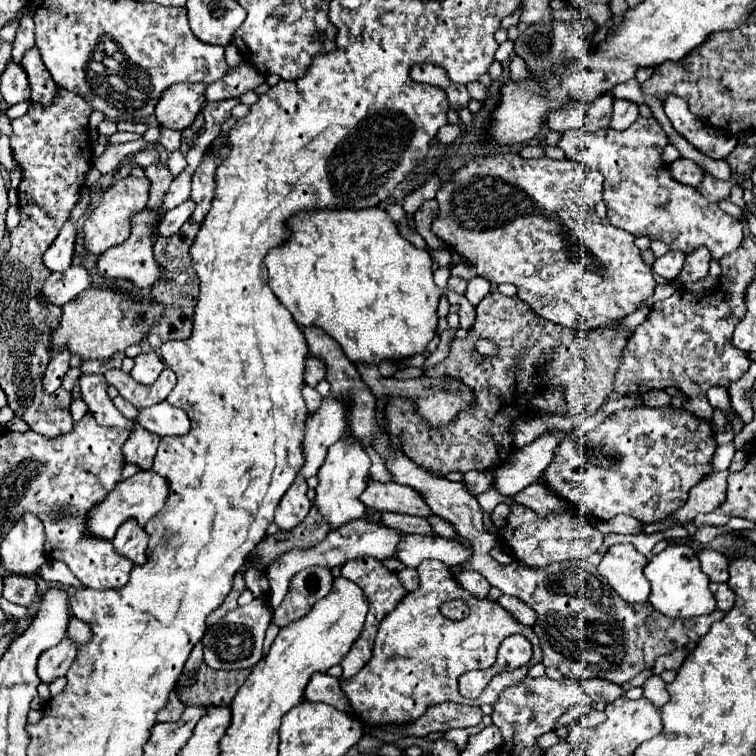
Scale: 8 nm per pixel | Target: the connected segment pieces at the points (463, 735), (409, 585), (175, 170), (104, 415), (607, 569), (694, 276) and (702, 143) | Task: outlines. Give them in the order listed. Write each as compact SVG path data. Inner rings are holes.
M477 726L477 728L449 730L449 732L445 732L445 734L443 734L443 738L445 738L445 740L449 740L449 742L455 742L455 744L457 744L457 750L459 750L459 752L463 752L463 748L465 748L465 746L467 746L467 742L469 742L469 732L479 732L479 726Z
M401 570L401 572L397 572L397 578L401 580L401 586L405 588L405 590L413 590L413 588L417 588L417 584L419 584L419 578L417 578L417 572L415 570Z
M173 152L173 154L169 156L167 168L169 168L169 172L171 172L173 176L177 176L179 172L183 172L185 166L187 166L187 160L185 160L185 156L183 156L181 152Z
M103 374L81 376L79 378L79 388L81 388L81 396L87 402L89 412L95 416L97 424L109 426L109 428L125 428L125 430L131 430L135 426L109 400L107 384L105 384Z
M615 544L607 550L597 572L613 586L613 590L631 604L647 602L651 584L643 576L647 558L635 550L633 544Z
M705 246L697 248L695 252L687 254L685 258L685 266L681 270L681 274L675 278L679 284L685 284L685 282L697 282L701 278L707 276L709 272L709 262L711 262L711 254Z
M669 94L663 100L663 108L669 120L673 122L673 128L681 136L685 136L695 148L699 148L703 154L721 160L737 146L735 136L717 132L717 128L705 124L705 120L697 120L697 116L689 112L689 104L685 104L685 100L681 100L679 96Z

